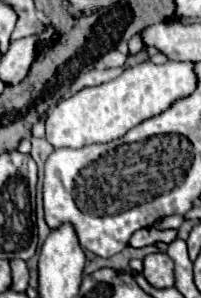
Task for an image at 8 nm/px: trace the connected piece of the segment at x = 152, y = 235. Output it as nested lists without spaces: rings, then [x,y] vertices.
[[[150,226],[150,228],[136,230],[136,232],[132,234],[132,238],[130,238],[130,246],[142,248],[142,246],[156,244],[156,242],[166,242],[166,244],[170,244],[176,236],[178,236],[178,230],[158,230],[158,228]]]

